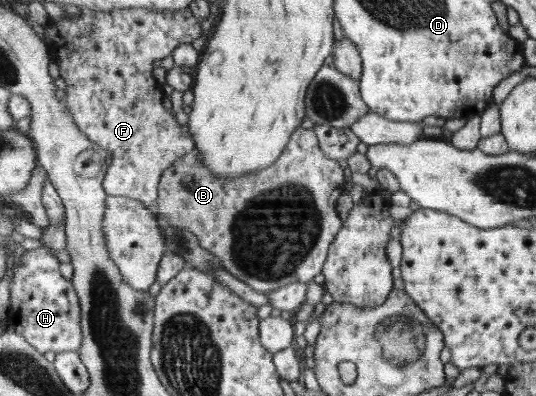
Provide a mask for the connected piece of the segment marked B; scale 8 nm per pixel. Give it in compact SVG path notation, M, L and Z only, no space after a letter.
M300 128L296 130L287 147L288 148L284 150L284 154L282 154L270 168L233 179L221 179L217 177L215 172L204 164L204 158L203 155L200 154L200 150L195 149L192 153L186 154L184 158L180 158L178 162L172 164L170 168L164 170L161 183L159 184L159 197L157 200L159 205L156 207L158 211L166 216L166 218L169 218L173 224L176 223L178 229L184 229L196 235L200 244L217 257L220 265L226 267L236 278L243 280L258 292L269 293L270 291L291 285L294 282L310 283L318 274L323 274L324 262L326 262L326 258L328 258L328 250L330 250L330 246L334 243L334 238L339 237L340 230L343 229L342 218L338 216L338 210L336 210L338 198L345 193L346 190L344 186L347 185L346 174L344 174L344 168L340 166L340 162L328 158L321 150L319 136L316 135L313 128L308 130L306 130L306 128Z

